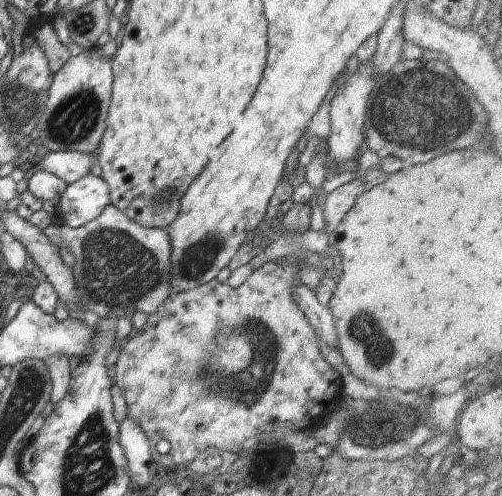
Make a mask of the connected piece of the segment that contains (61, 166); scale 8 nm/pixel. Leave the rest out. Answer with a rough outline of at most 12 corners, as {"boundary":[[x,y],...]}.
{"boundary":[[79,151],[44,152],[42,169],[72,185],[96,172]]}

